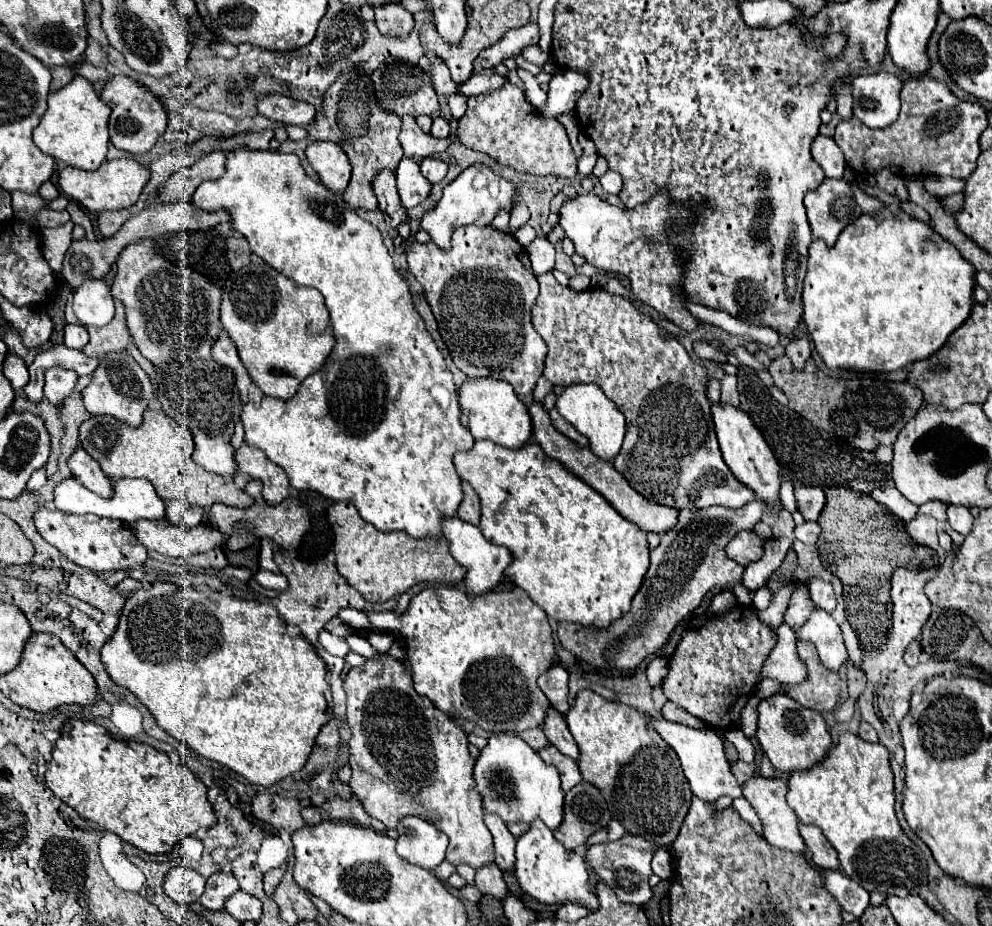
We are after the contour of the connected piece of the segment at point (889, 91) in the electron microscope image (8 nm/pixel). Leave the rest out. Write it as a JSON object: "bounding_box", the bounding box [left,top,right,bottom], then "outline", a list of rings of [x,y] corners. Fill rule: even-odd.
{"bounding_box":[852,72,900,128],"outline":[[[888,72],[860,74],[852,80],[854,116],[870,128],[884,128],[900,112],[900,78]]]}

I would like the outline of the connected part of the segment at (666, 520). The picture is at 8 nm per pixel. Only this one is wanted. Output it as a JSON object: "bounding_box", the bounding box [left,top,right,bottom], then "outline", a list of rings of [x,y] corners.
{"bounding_box":[528,400,678,536],"outline":[[[532,400],[528,402],[528,412],[532,418],[532,438],[536,444],[540,444],[540,448],[546,452],[546,456],[562,462],[572,474],[576,474],[578,478],[582,478],[586,484],[590,484],[594,490],[598,490],[612,506],[614,510],[620,512],[620,516],[624,516],[626,520],[634,522],[642,532],[646,534],[658,534],[664,536],[670,528],[674,528],[674,524],[678,522],[678,510],[662,506],[662,504],[654,504],[648,502],[644,496],[640,496],[638,492],[634,492],[634,488],[630,488],[630,484],[626,484],[626,480],[622,480],[622,474],[618,474],[614,470],[614,466],[606,460],[600,460],[598,456],[594,456],[590,452],[590,448],[580,448],[578,444],[574,444],[570,438],[562,436],[552,424],[550,424],[550,416],[548,412],[542,408],[540,402]]]}

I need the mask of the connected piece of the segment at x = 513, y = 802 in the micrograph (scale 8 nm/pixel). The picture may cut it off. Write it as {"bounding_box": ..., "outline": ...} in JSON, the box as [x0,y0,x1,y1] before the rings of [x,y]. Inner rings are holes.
{"bounding_box":[474,734,564,830],"outline":[[[494,734],[488,738],[486,748],[480,750],[474,764],[474,782],[482,796],[484,810],[500,816],[506,824],[532,824],[536,818],[540,818],[550,830],[556,830],[562,824],[564,792],[560,788],[558,770],[544,764],[518,734]]]}

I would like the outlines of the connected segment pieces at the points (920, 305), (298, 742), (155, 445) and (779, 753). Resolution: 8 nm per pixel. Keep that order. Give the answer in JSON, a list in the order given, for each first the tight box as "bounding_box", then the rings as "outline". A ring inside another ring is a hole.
[{"bounding_box":[802,210,976,372],"outline":[[[884,210],[878,216],[880,218],[872,218],[868,214],[862,214],[854,224],[850,224],[842,230],[842,236],[836,240],[836,244],[832,248],[828,248],[822,240],[814,240],[808,248],[810,256],[808,256],[808,272],[806,272],[806,280],[804,280],[804,292],[802,292],[802,304],[804,304],[802,320],[808,328],[808,334],[814,342],[814,346],[816,346],[816,352],[820,354],[824,364],[832,370],[834,368],[850,368],[850,370],[858,370],[858,372],[892,372],[892,370],[902,370],[916,360],[928,358],[968,318],[972,304],[974,304],[972,288],[974,288],[976,268],[968,260],[964,260],[962,254],[948,240],[940,238],[932,228],[928,228],[920,220],[914,220],[906,212],[892,214],[890,210]]]},{"bounding_box":[102,582,332,786],"outline":[[[154,582],[148,590],[136,590],[124,604],[120,622],[116,626],[116,632],[102,648],[102,664],[110,678],[118,684],[128,688],[136,694],[136,698],[154,714],[158,726],[172,734],[176,740],[188,744],[192,750],[196,750],[200,756],[220,762],[222,766],[234,770],[236,774],[244,776],[248,782],[258,786],[272,786],[280,778],[304,768],[308,762],[310,752],[314,750],[316,736],[320,732],[320,726],[324,726],[332,712],[332,698],[330,698],[330,682],[328,682],[328,668],[324,660],[318,656],[316,648],[302,636],[294,636],[286,630],[286,622],[280,618],[278,610],[268,602],[246,602],[234,596],[224,596],[216,590],[206,588],[182,588],[176,584],[164,584]]]},{"bounding_box":[80,412,252,526],"outline":[[[144,412],[144,422],[140,428],[130,428],[110,416],[92,416],[80,426],[80,446],[100,464],[100,468],[116,478],[146,478],[152,482],[154,490],[164,502],[186,500],[194,508],[186,514],[186,526],[198,526],[208,522],[208,510],[212,504],[228,504],[232,508],[250,508],[252,498],[244,490],[234,486],[232,478],[206,472],[192,462],[192,432],[188,432],[174,418],[164,412]],[[202,506],[202,508],[200,508]]]},{"bounding_box":[756,696,832,772],"outline":[[[788,696],[764,698],[758,704],[758,730],[756,738],[762,750],[768,754],[770,762],[780,772],[792,772],[798,768],[810,768],[818,764],[830,750],[832,738],[828,734],[822,714],[816,710],[806,710]]]}]

